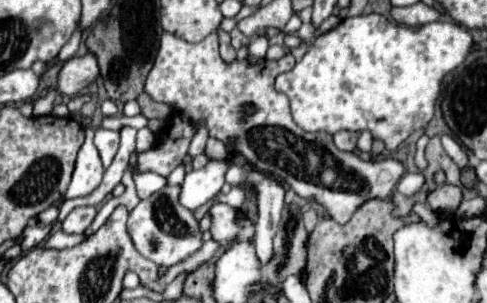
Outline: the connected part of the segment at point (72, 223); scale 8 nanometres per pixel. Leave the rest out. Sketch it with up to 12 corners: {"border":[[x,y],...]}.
{"border":[[76,207],[62,223],[68,235],[84,233],[96,207]]}

